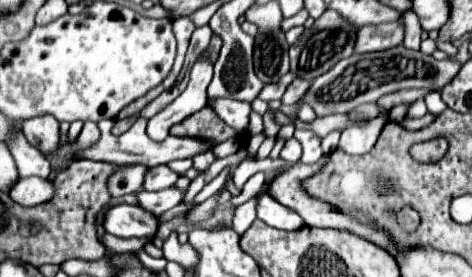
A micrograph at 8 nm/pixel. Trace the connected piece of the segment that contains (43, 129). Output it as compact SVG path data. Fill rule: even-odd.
M41 115L23 121L23 133L27 141L39 149L45 157L51 157L55 149L59 149L59 121L51 115Z

